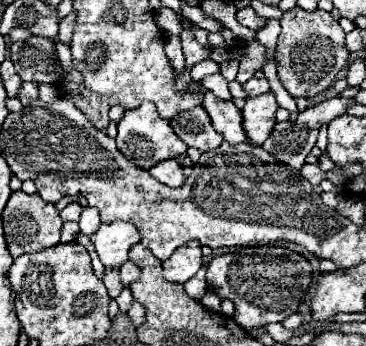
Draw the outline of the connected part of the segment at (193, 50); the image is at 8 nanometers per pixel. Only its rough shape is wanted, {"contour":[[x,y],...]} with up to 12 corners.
{"contour":[[184,19],[182,51],[186,69],[192,63],[210,59],[212,49],[200,45],[190,23]]}

